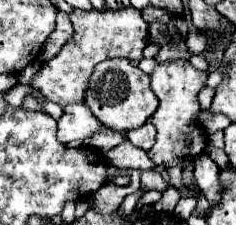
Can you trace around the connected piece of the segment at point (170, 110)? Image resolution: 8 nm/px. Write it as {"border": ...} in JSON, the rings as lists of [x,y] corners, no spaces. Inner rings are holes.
{"border":[[[166,61],[156,65],[156,69],[150,75],[150,85],[154,95],[158,97],[160,105],[156,109],[156,113],[152,115],[152,125],[158,129],[156,135],[156,143],[154,147],[148,151],[148,157],[156,163],[156,165],[166,165],[170,171],[170,181],[172,185],[176,185],[184,195],[186,187],[182,183],[180,177],[180,159],[194,159],[198,157],[204,147],[206,147],[206,133],[200,131],[200,105],[198,105],[198,91],[204,87],[206,81],[206,73],[198,71],[190,65],[190,61]]]}

